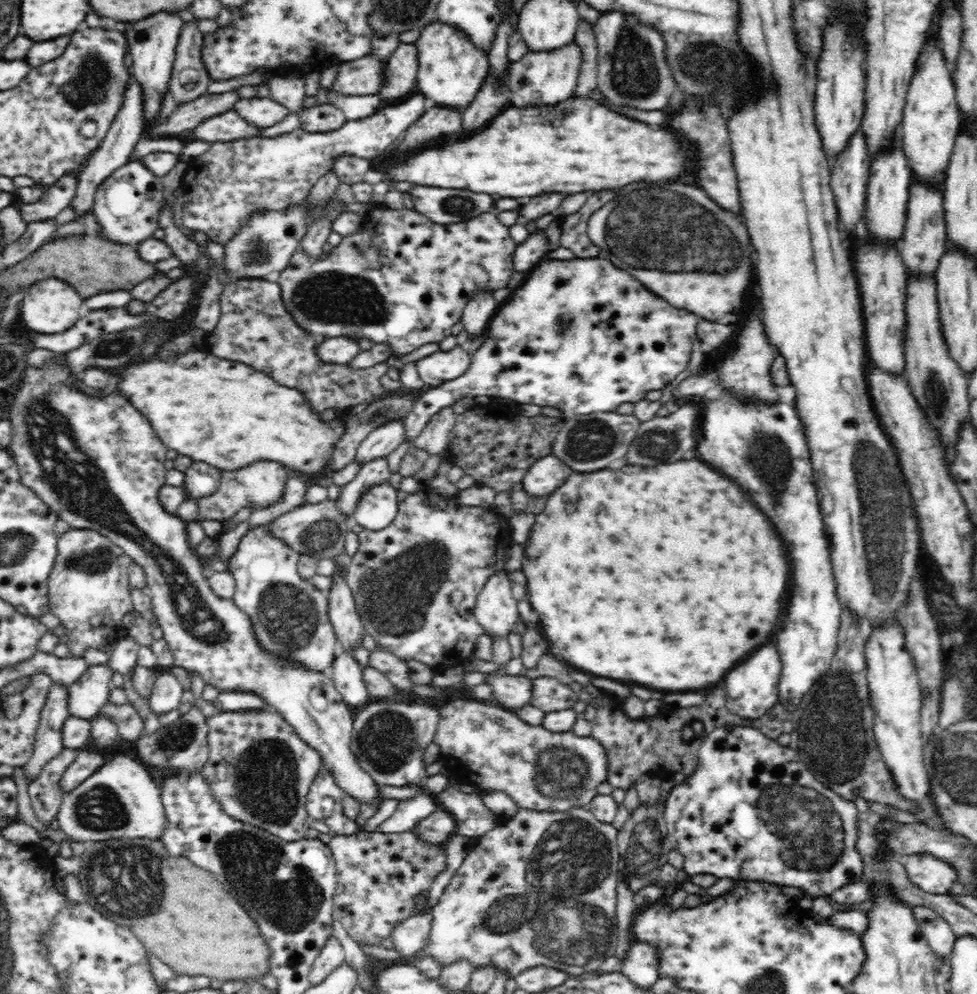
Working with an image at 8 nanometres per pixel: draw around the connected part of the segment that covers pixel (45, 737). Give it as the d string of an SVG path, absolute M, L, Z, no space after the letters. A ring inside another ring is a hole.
M52 682L48 701L40 715L39 727L35 734L34 752L31 759L23 766L26 784L48 764L48 760L58 756L64 750L60 736L64 720L68 718L68 686Z

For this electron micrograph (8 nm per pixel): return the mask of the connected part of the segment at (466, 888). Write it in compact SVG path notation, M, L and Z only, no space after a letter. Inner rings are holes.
M518 808L516 816L501 818L498 825L494 825L484 837L470 839L467 857L450 879L439 901L430 908L432 922L430 927L429 941L412 957L406 958L406 965L413 965L420 956L435 958L442 967L452 964L454 960L463 958L472 963L476 969L478 966L491 964L494 968L505 970L509 978L514 978L532 967L544 965L552 967L569 975L578 975L584 972L596 971L606 958L616 956L618 946L618 925L616 925L616 905L618 888L617 864L623 858L619 855L617 846L618 831L611 824L598 820L591 810L586 808L568 808L568 810L543 810L534 808Z

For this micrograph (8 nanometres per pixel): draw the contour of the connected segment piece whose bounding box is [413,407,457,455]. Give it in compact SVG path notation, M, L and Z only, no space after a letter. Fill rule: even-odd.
M452 407L440 409L425 424L424 430L414 440L414 445L432 454L446 454L451 442L449 434L452 432L456 420L456 413Z

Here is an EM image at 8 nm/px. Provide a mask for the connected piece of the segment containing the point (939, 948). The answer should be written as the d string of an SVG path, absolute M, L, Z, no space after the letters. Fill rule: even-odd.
M927 906L912 907L919 930L923 932L928 944L937 958L950 958L955 934L947 920Z

